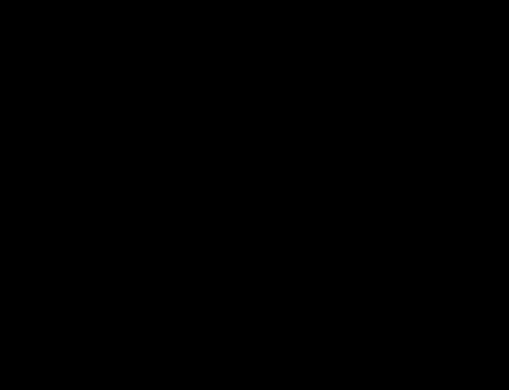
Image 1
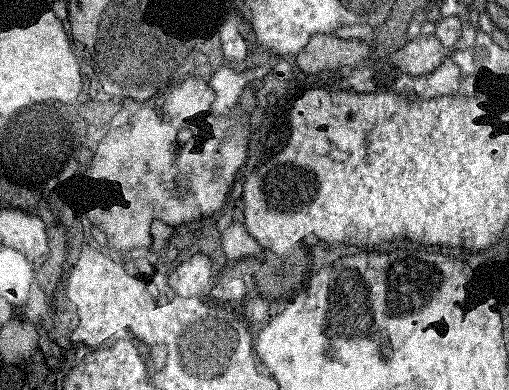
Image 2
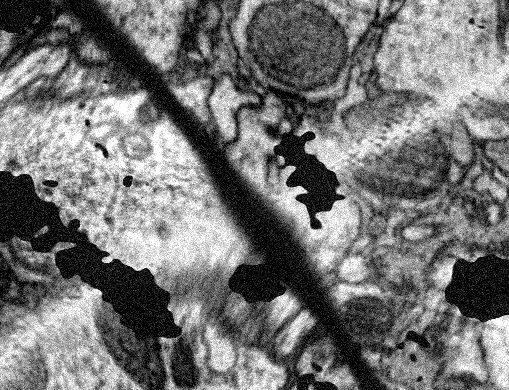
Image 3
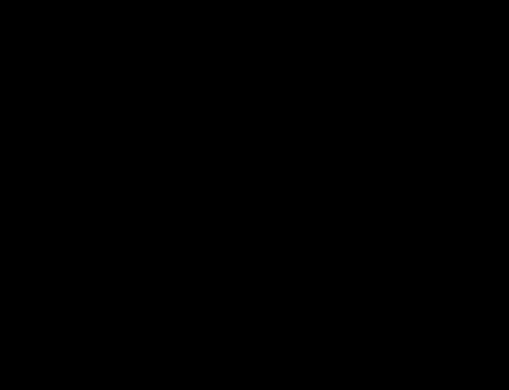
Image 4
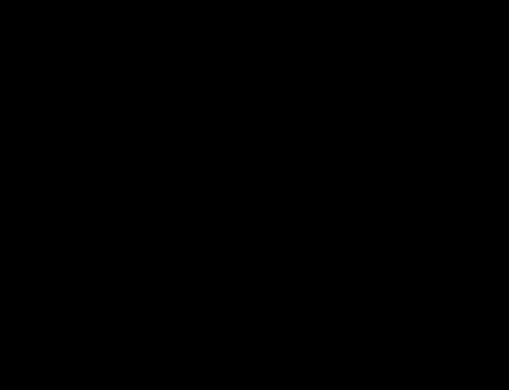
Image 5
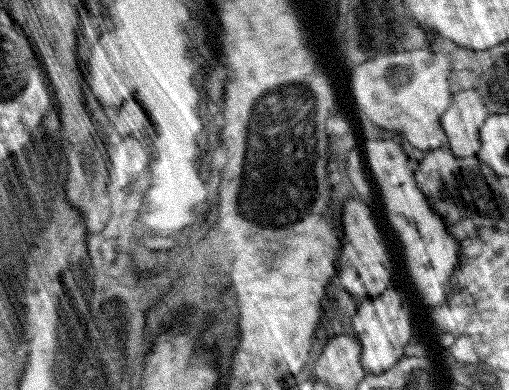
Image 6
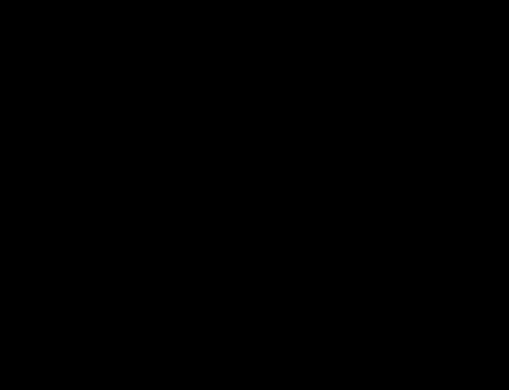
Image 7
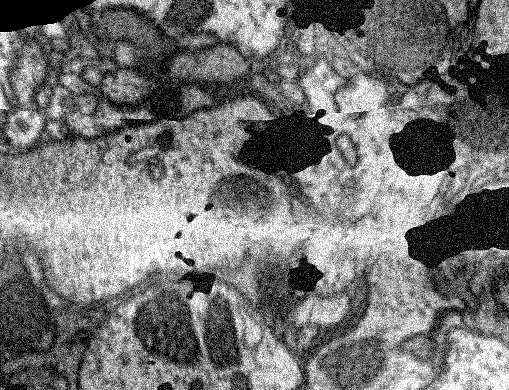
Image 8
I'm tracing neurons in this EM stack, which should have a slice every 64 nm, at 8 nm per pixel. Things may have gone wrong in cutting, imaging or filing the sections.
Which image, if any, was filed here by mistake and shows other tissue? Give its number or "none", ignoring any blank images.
6

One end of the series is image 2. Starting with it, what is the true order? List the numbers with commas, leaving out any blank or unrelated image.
2, 8, 3

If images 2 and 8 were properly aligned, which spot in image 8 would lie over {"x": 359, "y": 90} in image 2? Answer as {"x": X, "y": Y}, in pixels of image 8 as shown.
{"x": 187, "y": 115}

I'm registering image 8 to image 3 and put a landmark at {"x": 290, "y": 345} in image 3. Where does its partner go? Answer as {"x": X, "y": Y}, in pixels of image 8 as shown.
{"x": 306, "y": 347}

